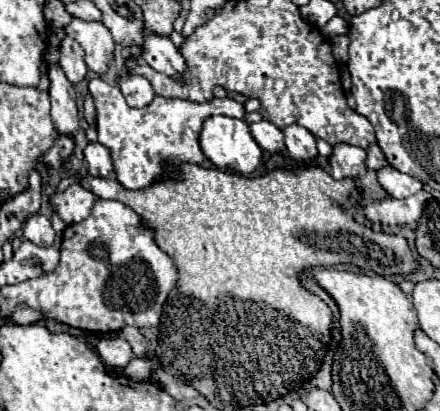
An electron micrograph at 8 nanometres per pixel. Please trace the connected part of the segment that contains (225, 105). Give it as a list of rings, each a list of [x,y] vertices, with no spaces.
[[[101,78],[89,82],[89,92],[97,108],[97,134],[99,134],[97,140],[111,150],[117,180],[125,188],[147,186],[145,174],[151,174],[151,184],[159,180],[159,176],[163,174],[163,162],[169,166],[177,166],[185,162],[201,164],[205,156],[199,148],[199,132],[205,118],[209,118],[211,114],[229,112],[231,118],[247,116],[245,106],[233,98],[225,98],[225,100],[215,98],[213,102],[195,104],[189,100],[155,96],[153,102],[147,104],[145,108],[131,108],[127,106],[121,90],[117,86],[109,86]]]

